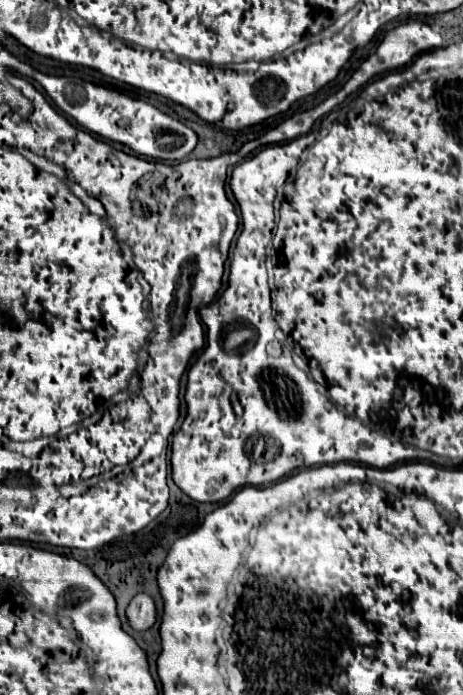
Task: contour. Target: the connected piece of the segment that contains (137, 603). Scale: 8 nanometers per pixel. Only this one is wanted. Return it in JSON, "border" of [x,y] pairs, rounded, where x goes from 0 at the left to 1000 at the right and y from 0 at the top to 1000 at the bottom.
{"border":[[[298,853],[272,873],[272,891],[289,908],[324,905],[337,894],[337,873],[328,859],[320,859],[315,853]]]}

